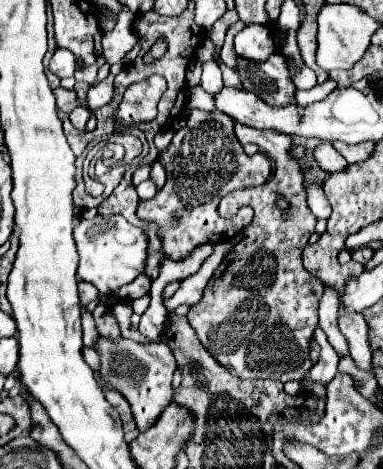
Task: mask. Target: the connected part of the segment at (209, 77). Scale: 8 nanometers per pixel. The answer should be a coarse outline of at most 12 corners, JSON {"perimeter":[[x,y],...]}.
{"perimeter":[[215,61],[202,64],[200,86],[216,96],[224,88]]}

